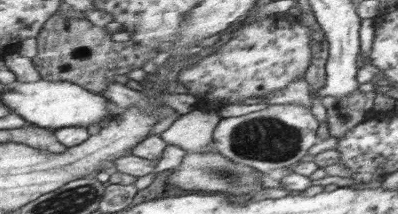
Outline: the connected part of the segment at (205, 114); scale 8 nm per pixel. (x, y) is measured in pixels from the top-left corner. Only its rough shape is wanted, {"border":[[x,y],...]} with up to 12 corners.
{"border":[[193,108],[159,137],[186,152],[213,150],[221,119],[215,109]]}

